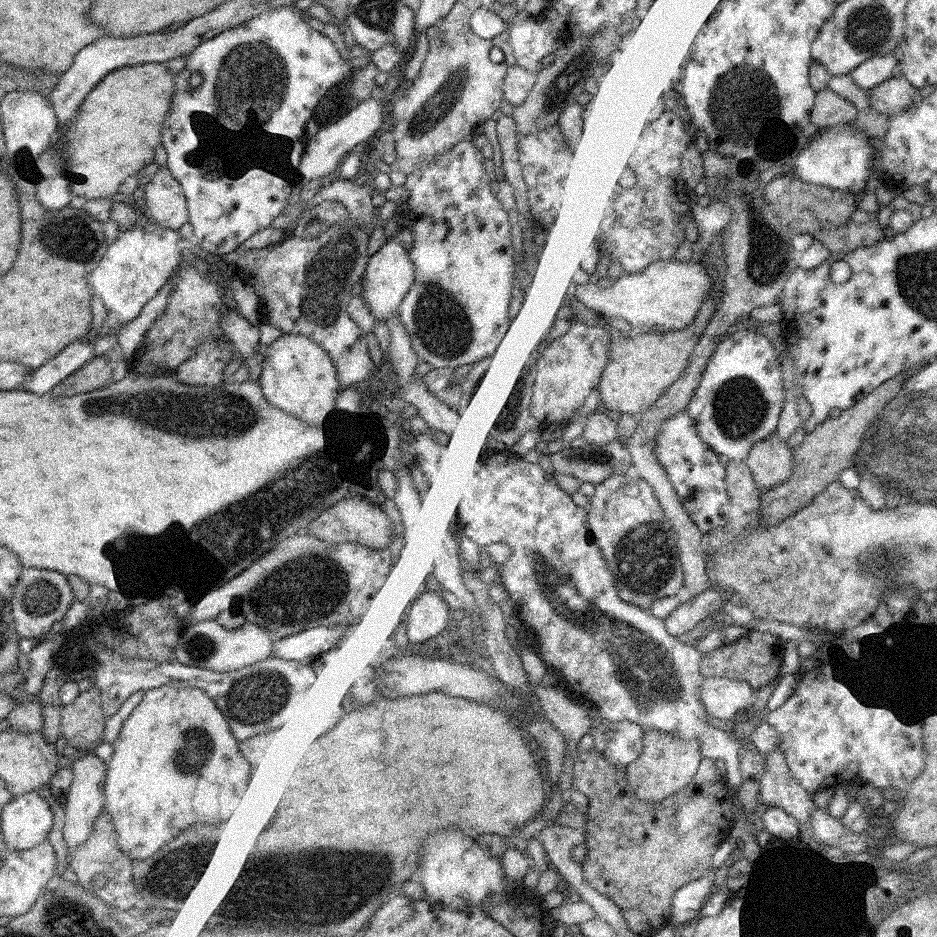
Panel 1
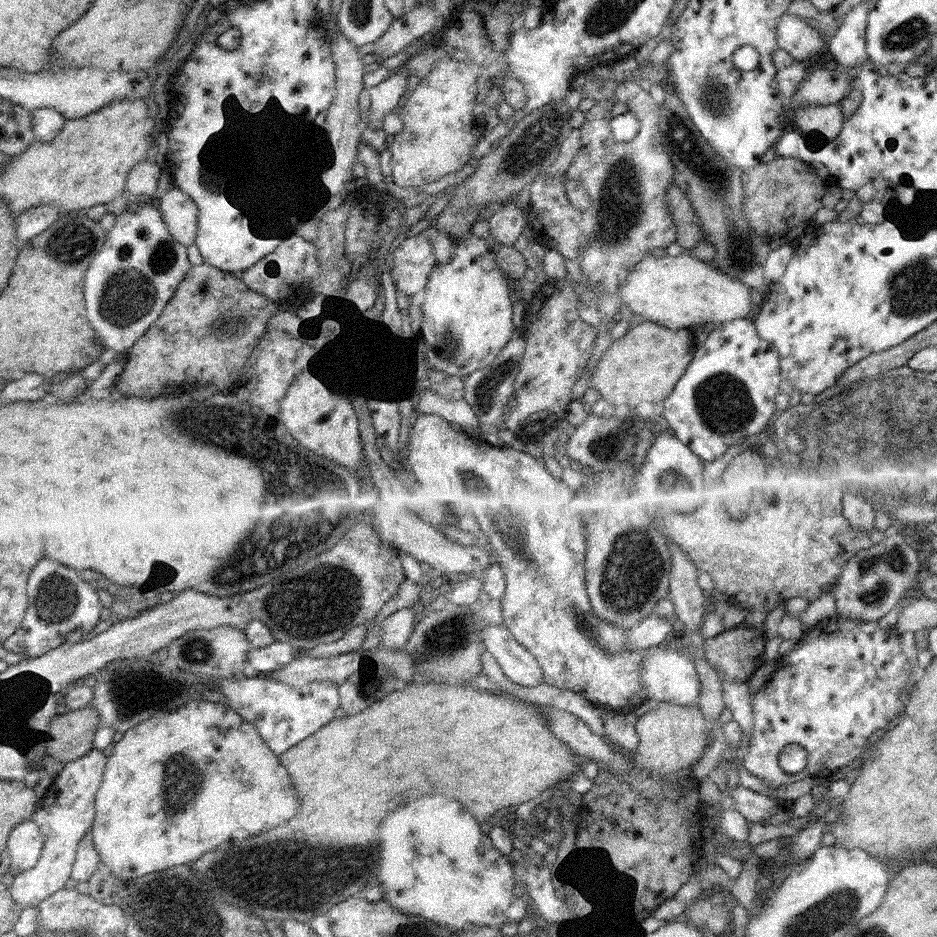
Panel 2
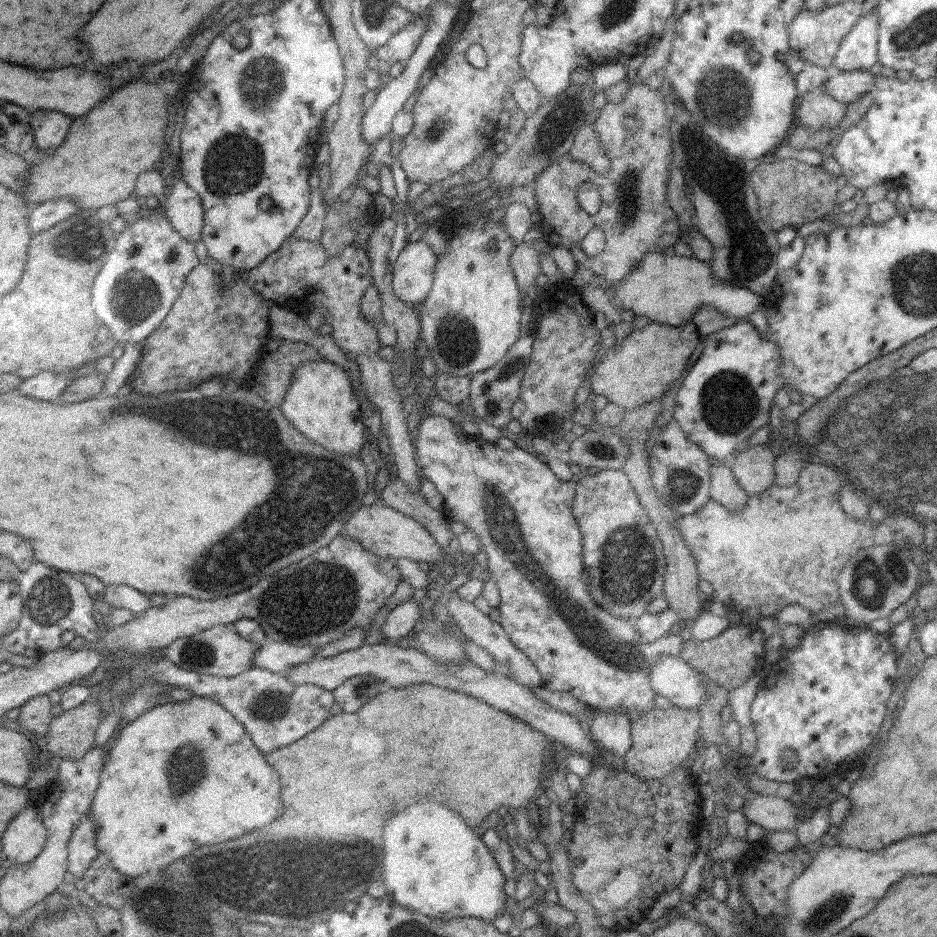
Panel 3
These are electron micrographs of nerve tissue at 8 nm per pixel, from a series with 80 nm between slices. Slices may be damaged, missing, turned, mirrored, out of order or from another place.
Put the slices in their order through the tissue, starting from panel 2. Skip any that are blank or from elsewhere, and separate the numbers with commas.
2, 3, 1

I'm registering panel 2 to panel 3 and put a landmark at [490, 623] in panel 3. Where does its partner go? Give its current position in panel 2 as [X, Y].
[496, 622]

